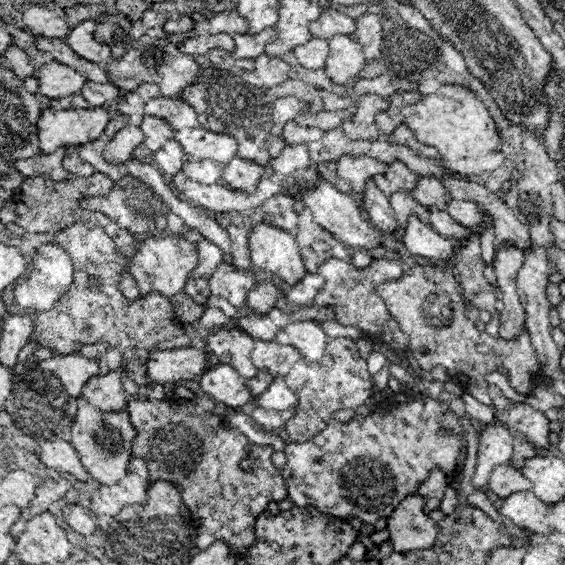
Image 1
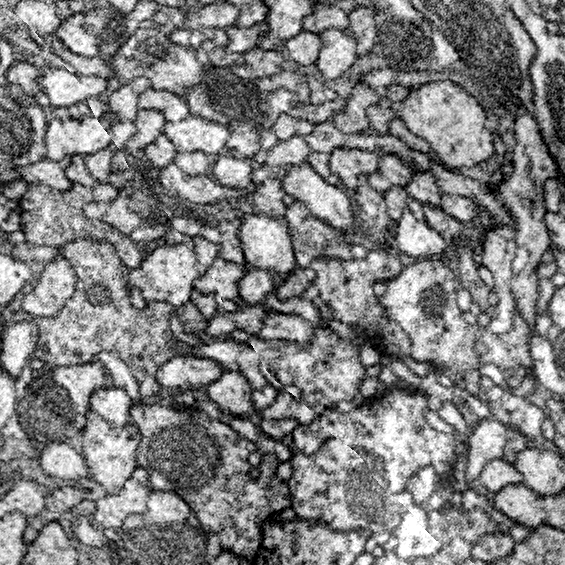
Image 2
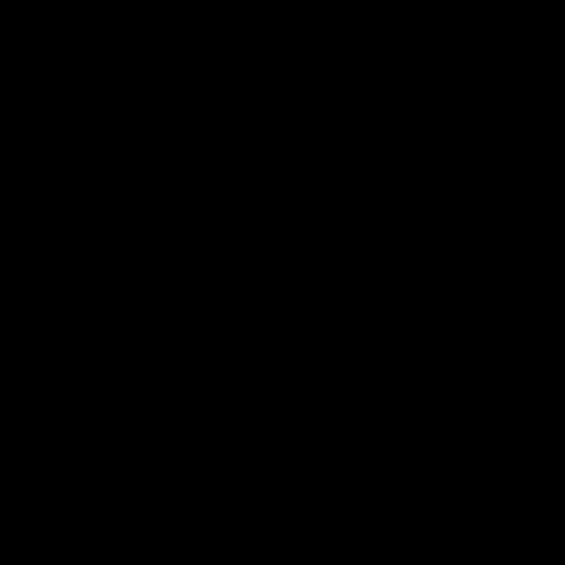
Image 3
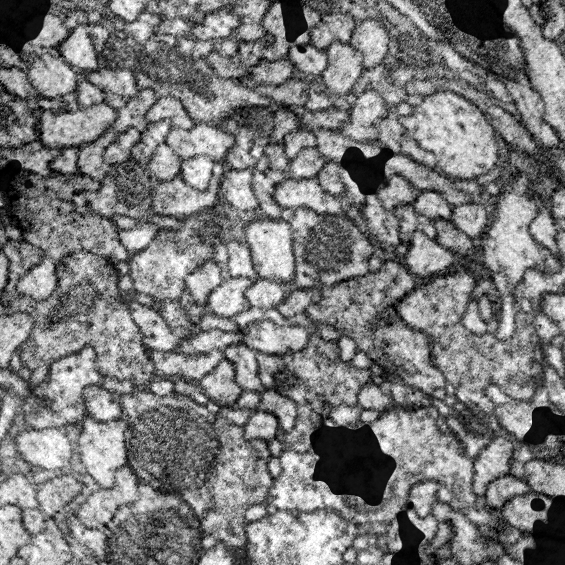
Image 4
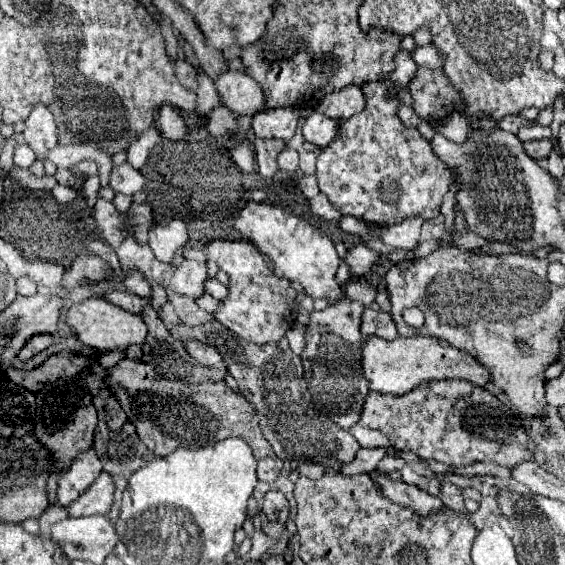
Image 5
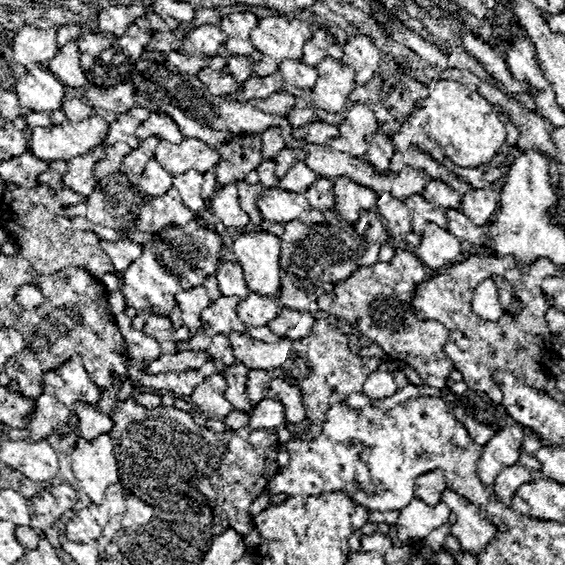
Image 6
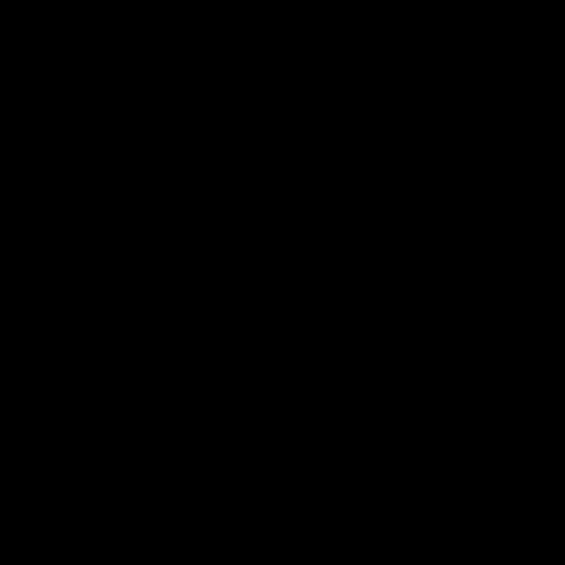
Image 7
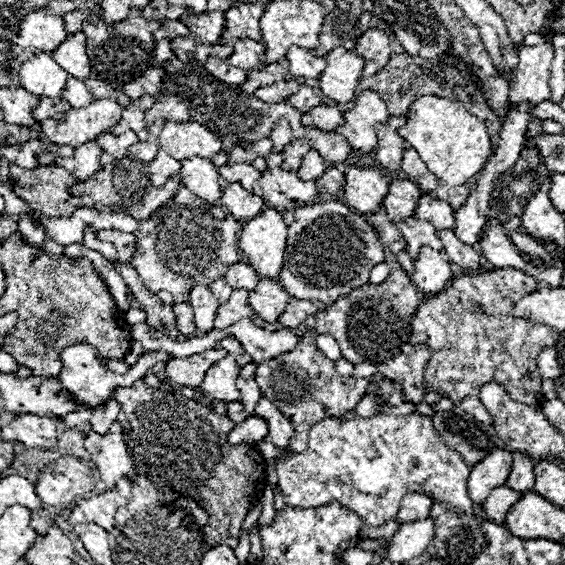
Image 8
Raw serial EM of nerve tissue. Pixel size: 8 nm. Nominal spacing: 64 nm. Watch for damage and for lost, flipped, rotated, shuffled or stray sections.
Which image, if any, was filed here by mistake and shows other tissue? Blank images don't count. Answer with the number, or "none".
5

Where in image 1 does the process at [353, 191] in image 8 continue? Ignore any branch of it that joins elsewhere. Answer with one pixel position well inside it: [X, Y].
[358, 169]

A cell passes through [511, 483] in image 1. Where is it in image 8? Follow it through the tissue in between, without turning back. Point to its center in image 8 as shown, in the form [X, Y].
[496, 507]

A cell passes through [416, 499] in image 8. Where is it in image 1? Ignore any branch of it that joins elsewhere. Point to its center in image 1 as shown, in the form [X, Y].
[433, 489]

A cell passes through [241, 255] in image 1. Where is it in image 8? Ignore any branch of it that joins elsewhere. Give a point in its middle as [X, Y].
[241, 275]

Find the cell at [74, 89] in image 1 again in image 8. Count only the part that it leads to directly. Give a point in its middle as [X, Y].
[41, 75]

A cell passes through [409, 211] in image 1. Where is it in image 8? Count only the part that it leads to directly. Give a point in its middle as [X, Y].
[418, 233]

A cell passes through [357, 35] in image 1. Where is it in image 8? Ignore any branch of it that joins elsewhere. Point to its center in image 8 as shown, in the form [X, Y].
[374, 46]

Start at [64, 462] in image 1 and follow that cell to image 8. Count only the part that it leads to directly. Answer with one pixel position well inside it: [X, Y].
[34, 433]

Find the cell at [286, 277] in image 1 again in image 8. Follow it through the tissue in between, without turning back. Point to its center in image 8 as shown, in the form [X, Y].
[263, 240]

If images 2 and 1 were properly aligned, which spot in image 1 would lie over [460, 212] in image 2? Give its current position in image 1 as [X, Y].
[468, 220]

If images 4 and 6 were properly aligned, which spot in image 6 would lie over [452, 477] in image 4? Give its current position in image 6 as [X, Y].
[461, 463]

